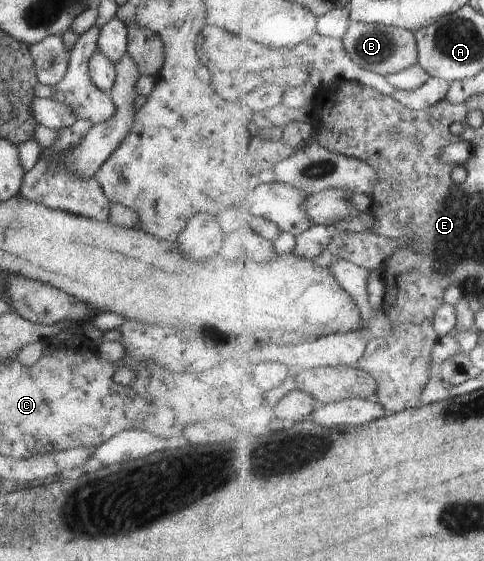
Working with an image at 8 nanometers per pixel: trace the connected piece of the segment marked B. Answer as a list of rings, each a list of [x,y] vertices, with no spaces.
[[[351,21],[350,28],[342,40],[351,59],[359,67],[382,76],[393,75],[418,64],[416,35],[405,28]]]

